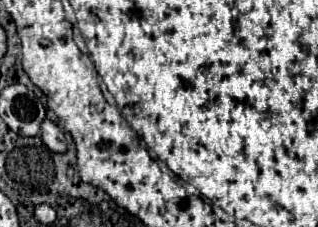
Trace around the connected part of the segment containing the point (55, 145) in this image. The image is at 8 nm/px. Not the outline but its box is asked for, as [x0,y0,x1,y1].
[41,119,67,153]

